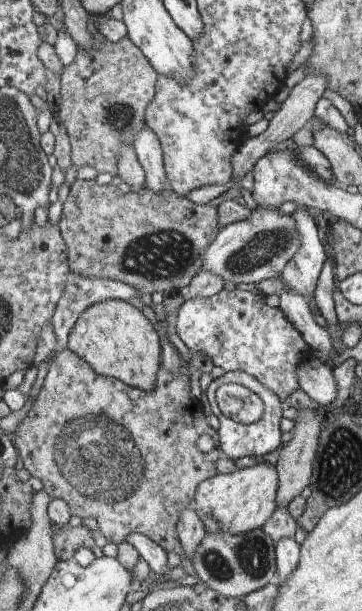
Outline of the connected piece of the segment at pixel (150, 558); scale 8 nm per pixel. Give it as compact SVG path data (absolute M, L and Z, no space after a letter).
M131 534L126 542L134 546L141 554L141 558L150 568L151 575L166 579L172 571L167 562L167 553L155 541L143 536L143 534Z

